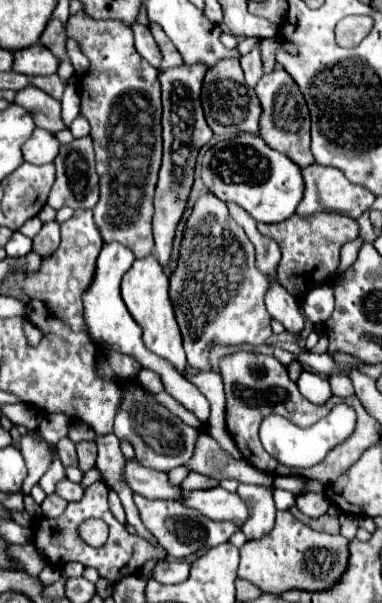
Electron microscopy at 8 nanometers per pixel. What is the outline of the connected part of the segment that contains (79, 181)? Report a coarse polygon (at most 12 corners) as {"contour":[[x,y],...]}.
{"contour":[[90,137],[60,147],[52,209],[92,209],[98,173]]}

